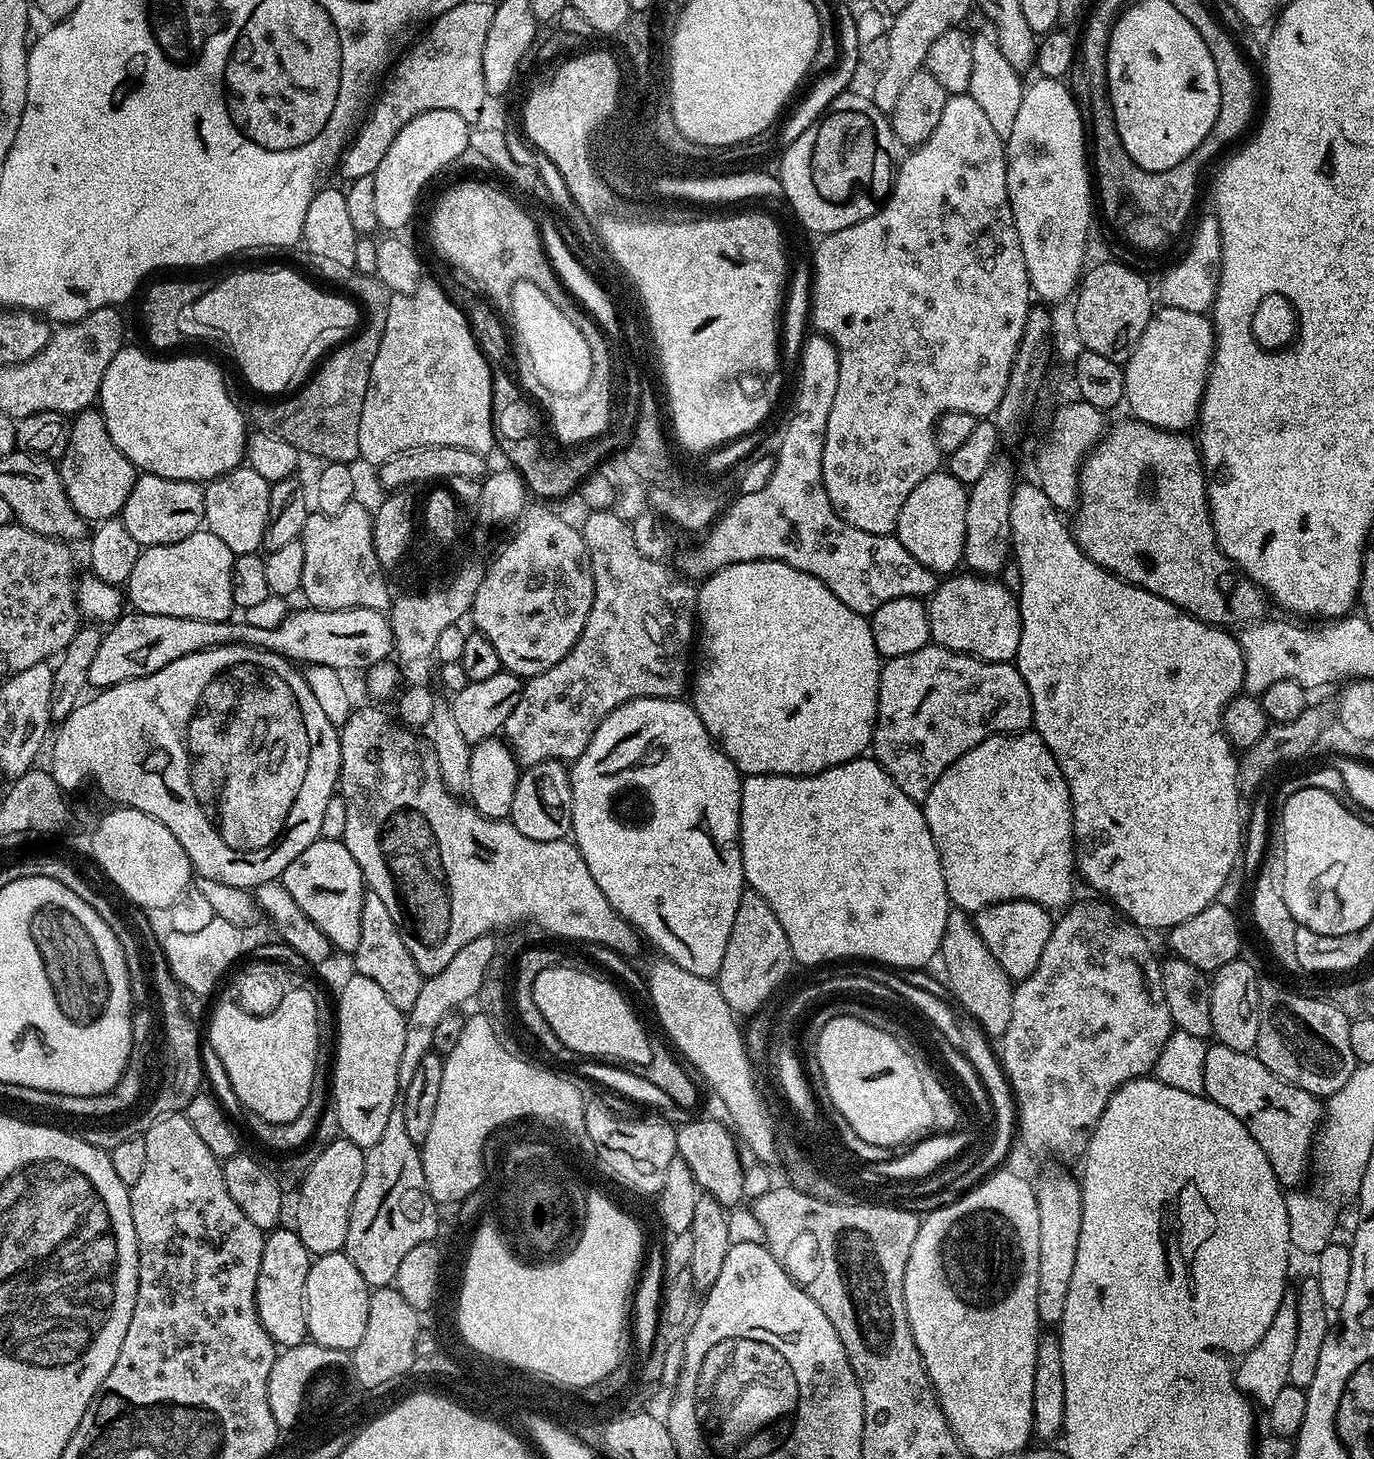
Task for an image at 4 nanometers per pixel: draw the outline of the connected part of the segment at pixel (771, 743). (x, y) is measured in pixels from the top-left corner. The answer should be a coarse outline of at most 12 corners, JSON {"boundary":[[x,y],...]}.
{"boundary":[[781,560],[699,585],[690,703],[744,776],[863,757],[869,617]]}

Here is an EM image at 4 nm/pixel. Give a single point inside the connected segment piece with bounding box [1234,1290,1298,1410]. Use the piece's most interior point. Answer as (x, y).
(1264, 1370)

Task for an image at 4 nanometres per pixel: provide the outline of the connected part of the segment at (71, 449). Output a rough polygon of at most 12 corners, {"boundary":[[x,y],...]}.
{"boundary":[[98,410],[75,413],[58,467],[74,510],[119,517],[138,469]]}

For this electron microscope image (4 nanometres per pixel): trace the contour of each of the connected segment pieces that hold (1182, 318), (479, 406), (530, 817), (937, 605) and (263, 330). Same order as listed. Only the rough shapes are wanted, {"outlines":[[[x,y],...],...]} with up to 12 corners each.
{"outlines":[[[1161,307],[1123,361],[1123,403],[1167,432],[1197,423],[1216,330]],[[443,287],[390,298],[360,460],[493,451],[492,371]],[[565,761],[521,771],[510,823],[534,842],[571,833]],[[941,579],[931,643],[1016,659],[1020,601],[999,579]],[[292,268],[205,287],[190,316],[250,387],[287,393],[361,309]]]}

